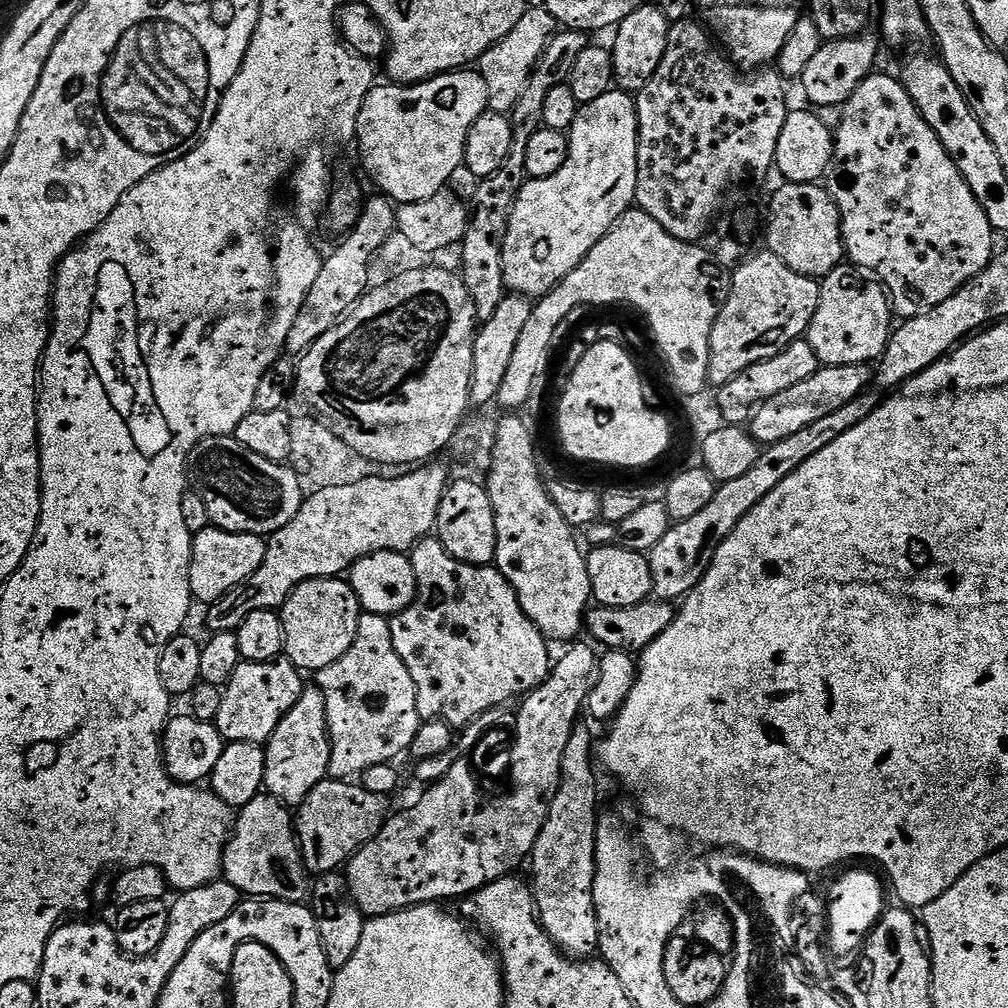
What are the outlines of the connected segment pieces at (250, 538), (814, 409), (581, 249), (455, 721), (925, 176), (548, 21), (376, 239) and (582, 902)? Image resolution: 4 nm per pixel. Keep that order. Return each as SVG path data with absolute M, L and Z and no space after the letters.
M210 526L195 533L192 538L192 561L190 562L190 586L192 595L204 606L211 606L235 593L239 584L247 585L259 573L268 545L265 537L245 532L227 532Z
M867 364L821 366L806 382L798 382L798 386L790 386L790 390L782 390L782 394L774 394L774 398L762 402L751 413L751 434L761 446L782 442L790 438L790 434L798 434L798 430L803 430L821 418L826 418L826 414L834 414L834 410L842 410L842 406L854 402L854 398L861 396L873 380L873 369Z
M613 90L577 111L568 136L566 166L558 174L541 180L529 179L512 203L510 222L502 246L502 274L509 293L527 296L535 302L556 288L579 264L590 250L612 228L619 224L636 198L638 158L636 157L636 102L629 93Z
M425 538L411 549L410 559L414 566L414 574L416 575L416 600L404 612L391 617L392 637L394 638L394 650L398 650L398 658L402 658L402 662L410 670L410 678L414 678L414 686L416 687L416 705L418 706L418 714L421 721L424 722L443 722L453 730L463 730L469 724L473 724L480 716L485 716L487 712L503 709L503 704L508 704L511 700L519 701L521 698L533 692L535 688L539 688L550 675L550 660L548 664L548 648L549 641L545 640L544 635L534 626L534 622L530 622L530 618L522 610L522 606L518 602L516 592L510 586L510 582L506 582L506 578L495 566L481 566L479 564L467 564L461 560L456 560L442 546L439 538Z
M873 74L867 76L842 107L844 110L842 122L834 130L836 145L832 155L832 166L828 169L826 177L826 187L840 211L840 225L844 235L844 250L847 259L855 267L871 274L884 285L890 293L890 303L897 317L917 316L938 306L938 302L946 302L946 298L953 296L962 286L966 286L966 282L970 282L975 276L986 270L986 266L994 255L994 247L992 248L994 233L990 226L990 218L986 218L986 210L982 210L982 206L978 206L978 198L974 198L970 186L966 186L958 166L954 166L954 162L950 158L950 154L946 154L942 142L938 142L938 134L934 134L934 130L930 130L928 123L918 114L908 116L910 101L906 90L900 85L899 79L895 75Z
M529 6L518 18L518 26L506 34L498 44L490 46L486 54L482 54L478 61L479 74L486 80L489 91L489 104L487 111L511 113L512 108L522 98L522 90L526 90L526 82L530 82L533 70L539 63L548 43L558 31L558 21L548 13L543 6Z
M375 194L363 201L360 209L360 219L347 233L348 236L332 253L327 253L322 270L310 286L310 294L306 294L306 302L302 302L302 310L298 310L298 318L294 318L294 326L290 326L290 334L284 347L287 355L299 358L322 338L334 326L342 323L356 309L356 304L369 291L367 275L370 274L371 259L393 232L397 231L396 208L392 200L383 194Z
M584 722L577 723L576 729L570 734L570 742L566 742L566 754L562 754L562 774L560 775L560 785L558 786L558 794L554 794L554 798L548 807L548 817L542 826L542 830L538 834L538 842L534 842L532 847L532 855L530 857L530 865L532 864L532 880L530 879L530 887L533 896L536 897L536 914L540 918L540 925L544 927L547 934L557 948L564 953L565 956L573 961L586 960L595 957L600 950L600 927L598 926L598 914L594 906L594 878L596 877L596 826L598 823L598 811L596 807L600 804L600 788L596 785L597 765L594 763L594 740L592 744L592 732L584 725Z

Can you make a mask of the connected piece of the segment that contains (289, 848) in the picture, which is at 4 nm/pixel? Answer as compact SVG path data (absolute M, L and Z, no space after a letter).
M271 794L256 796L254 802L239 809L222 876L245 897L304 904L310 896L310 873L300 853L293 809Z

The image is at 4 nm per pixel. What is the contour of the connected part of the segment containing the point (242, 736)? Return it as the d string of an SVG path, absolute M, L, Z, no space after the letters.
M241 662L234 670L234 678L223 689L222 710L218 710L215 720L217 730L225 741L237 744L263 745L278 730L285 714L298 702L305 690L305 677L297 668L287 662L271 664L249 664Z

